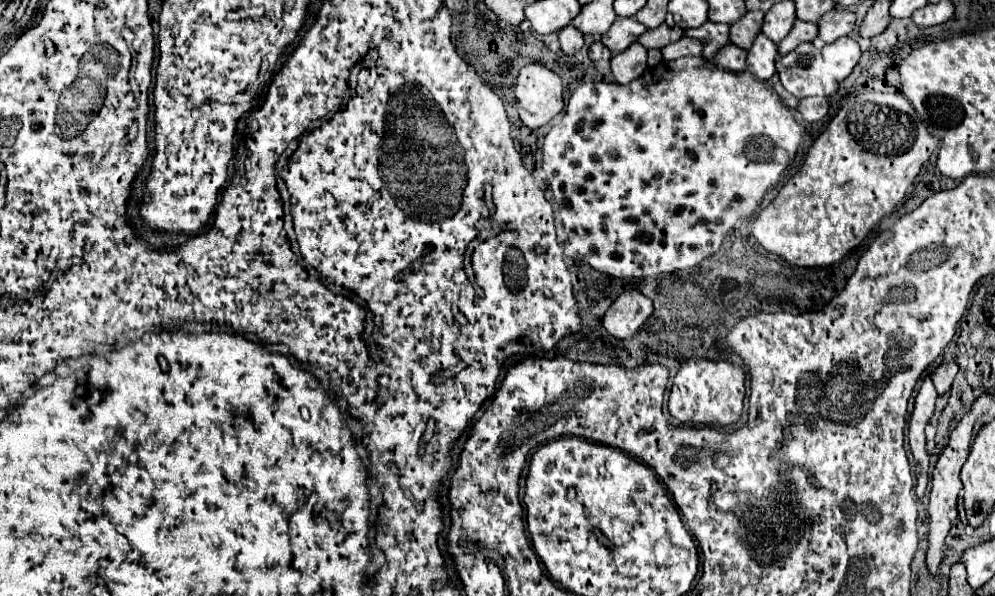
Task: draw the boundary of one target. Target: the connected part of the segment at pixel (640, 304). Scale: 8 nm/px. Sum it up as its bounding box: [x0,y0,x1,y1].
[603,290,653,340]

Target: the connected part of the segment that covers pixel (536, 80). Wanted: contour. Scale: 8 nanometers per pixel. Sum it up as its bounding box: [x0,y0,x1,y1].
[515,64,563,128]

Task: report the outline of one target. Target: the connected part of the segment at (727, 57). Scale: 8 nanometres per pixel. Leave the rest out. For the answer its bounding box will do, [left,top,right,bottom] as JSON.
[715,44,747,72]

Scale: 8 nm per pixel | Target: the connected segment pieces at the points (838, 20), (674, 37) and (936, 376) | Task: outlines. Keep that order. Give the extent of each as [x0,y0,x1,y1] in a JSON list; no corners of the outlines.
[[819,10,857,42],[639,24,683,48],[931,362,957,394]]

